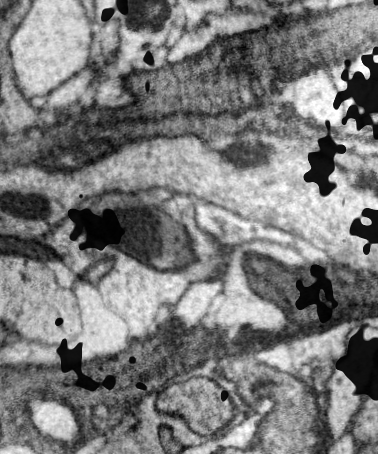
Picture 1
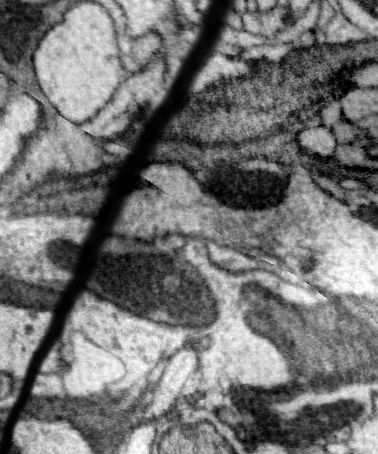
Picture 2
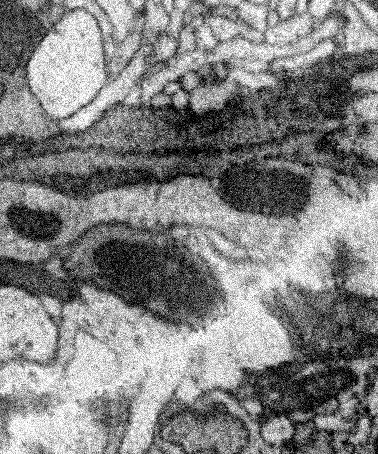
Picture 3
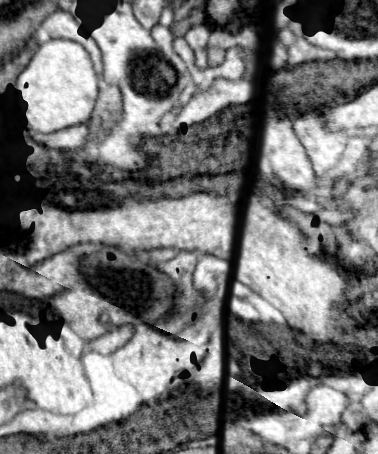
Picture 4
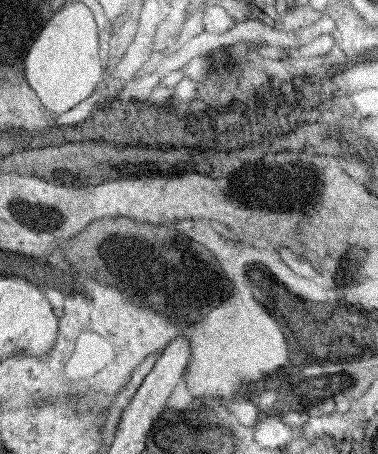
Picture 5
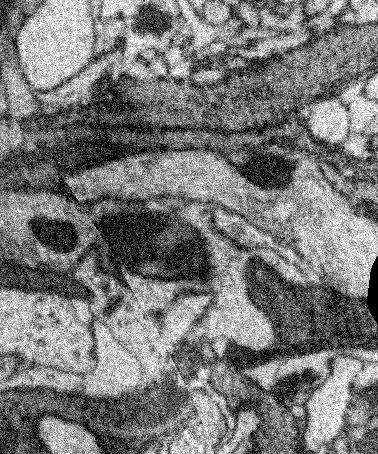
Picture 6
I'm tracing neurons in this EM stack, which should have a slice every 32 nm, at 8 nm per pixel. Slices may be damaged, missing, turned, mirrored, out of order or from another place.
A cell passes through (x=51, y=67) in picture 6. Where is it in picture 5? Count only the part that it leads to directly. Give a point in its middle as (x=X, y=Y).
(x=63, y=67)

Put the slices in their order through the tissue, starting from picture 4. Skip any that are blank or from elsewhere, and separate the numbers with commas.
4, 1, 6, 2, 3, 5

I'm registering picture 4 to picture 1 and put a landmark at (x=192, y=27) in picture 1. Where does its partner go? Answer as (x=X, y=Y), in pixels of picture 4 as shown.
(x=201, y=94)

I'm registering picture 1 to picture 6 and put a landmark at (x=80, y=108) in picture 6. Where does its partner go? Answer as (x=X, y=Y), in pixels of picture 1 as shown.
(x=80, y=107)

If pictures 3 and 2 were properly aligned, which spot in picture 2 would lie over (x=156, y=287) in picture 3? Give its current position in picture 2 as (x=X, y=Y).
(x=155, y=301)

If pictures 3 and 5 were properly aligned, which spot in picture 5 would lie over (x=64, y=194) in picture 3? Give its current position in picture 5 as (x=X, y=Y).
(x=64, y=188)

